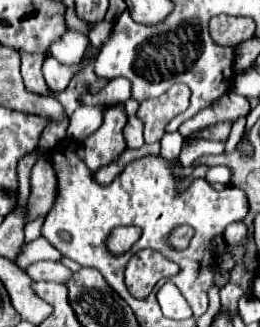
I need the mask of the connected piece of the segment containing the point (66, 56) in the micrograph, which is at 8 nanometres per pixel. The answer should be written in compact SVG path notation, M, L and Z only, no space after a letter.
M69 29L69 31L51 47L51 55L53 55L61 65L73 67L73 65L81 63L83 53L85 53L85 47L87 47L85 35L75 33L75 31Z

